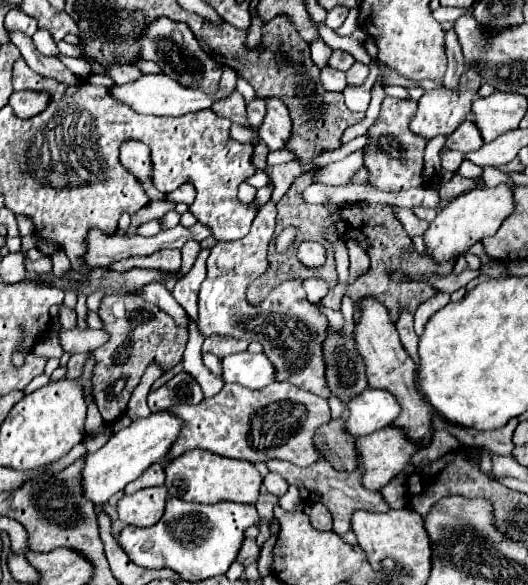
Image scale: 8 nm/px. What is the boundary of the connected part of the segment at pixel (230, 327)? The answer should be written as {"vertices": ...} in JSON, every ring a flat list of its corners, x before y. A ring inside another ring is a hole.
{"vertices":[[269,200,259,210,259,216,255,216,251,232,245,238,233,242,217,242,211,248,211,254,207,258,207,278,203,280,199,290,197,326,205,336,221,334,249,342,261,342,265,356,271,360,271,364,275,364,277,382,289,382,321,398,329,398,331,392,325,382,323,366,323,340,327,338,329,322,325,314,307,300,301,280,283,282,281,286,271,290,271,296,261,306,249,306,245,302,245,290,249,282,253,282,267,270,267,246,275,232,275,214,275,204,273,200],[275,342,301,342,303,346,301,350,295,350,297,344,291,344,291,350,283,350,283,346,275,348]]}

